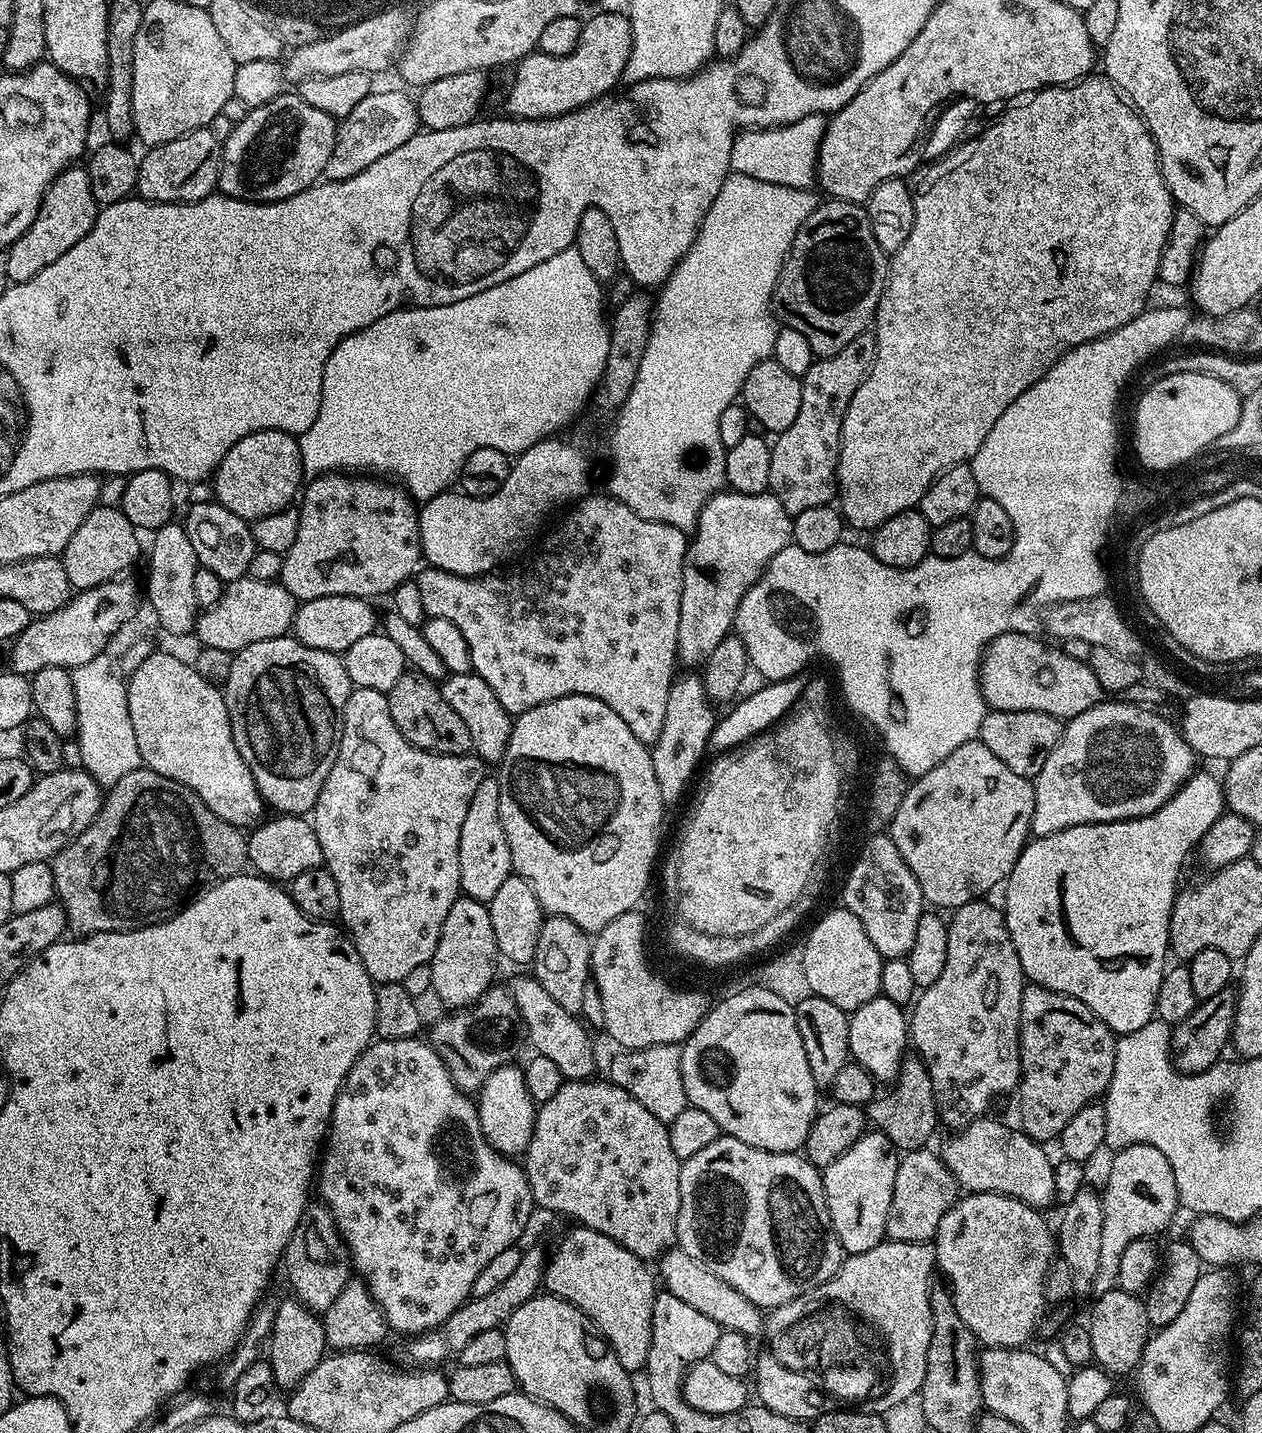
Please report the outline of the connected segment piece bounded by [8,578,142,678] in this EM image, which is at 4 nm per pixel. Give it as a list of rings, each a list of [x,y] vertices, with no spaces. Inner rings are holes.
[[[117,578],[100,584],[97,588],[81,588],[71,600],[66,602],[66,606],[54,610],[48,616],[35,617],[32,624],[26,626],[26,630],[22,630],[22,634],[18,634],[16,640],[11,641],[12,653],[8,656],[9,662],[12,663],[9,664],[11,671],[31,678],[38,670],[46,670],[46,666],[58,666],[73,670],[82,666],[83,663],[89,662],[96,655],[103,653],[113,643],[114,637],[117,635],[115,632],[123,624],[128,624],[135,618],[136,611],[140,608],[140,602],[142,606],[141,589],[139,592],[135,582],[128,579]]]

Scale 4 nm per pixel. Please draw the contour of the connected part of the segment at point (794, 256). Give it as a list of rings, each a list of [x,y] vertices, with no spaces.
[[[833,199],[817,203],[810,218],[806,218],[798,234],[794,234],[794,242],[776,283],[774,304],[778,309],[779,319],[787,327],[804,335],[806,342],[810,342],[813,357],[838,354],[838,350],[850,346],[854,338],[869,331],[870,325],[875,321],[876,307],[880,305],[884,283],[888,281],[889,263],[889,257],[882,246],[878,246],[878,238],[874,238],[868,213],[860,204]]]

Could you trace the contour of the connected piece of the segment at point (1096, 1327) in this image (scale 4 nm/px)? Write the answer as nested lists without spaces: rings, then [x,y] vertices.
[[[1118,1287],[1110,1292],[1099,1293],[1095,1298],[1097,1300],[1092,1308],[1092,1317],[1086,1320],[1090,1343],[1094,1345],[1095,1363],[1109,1374],[1135,1373],[1150,1339],[1150,1325],[1146,1318],[1143,1299]]]

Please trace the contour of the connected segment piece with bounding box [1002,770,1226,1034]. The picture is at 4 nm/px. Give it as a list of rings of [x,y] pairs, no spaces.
[[[1193,771],[1192,775],[1188,777],[1188,781],[1161,808],[1149,816],[1139,816],[1133,820],[1115,820],[1109,824],[1075,824],[1049,836],[1029,839],[1028,843],[1024,845],[1018,862],[1014,862],[1014,870],[1002,888],[1002,893],[1004,892],[1004,904],[1002,903],[1004,921],[1010,930],[1014,950],[1018,950],[1018,962],[1022,962],[1025,977],[1031,983],[1061,992],[1063,996],[1078,998],[1078,1002],[1090,1006],[1090,1010],[1094,1010],[1094,1014],[1098,1018],[1102,1018],[1102,1022],[1106,1022],[1109,1030],[1117,1034],[1142,1030],[1142,1026],[1146,1026],[1146,1022],[1150,1022],[1156,1016],[1158,986],[1162,986],[1162,978],[1166,971],[1164,959],[1169,959],[1170,956],[1168,947],[1170,918],[1172,917],[1172,907],[1176,901],[1178,885],[1181,883],[1181,881],[1179,882],[1180,871],[1184,868],[1184,859],[1191,852],[1193,855],[1202,834],[1206,834],[1206,830],[1210,830],[1210,826],[1214,826],[1214,822],[1218,822],[1218,818],[1226,811],[1223,783],[1214,773],[1200,771]]]

